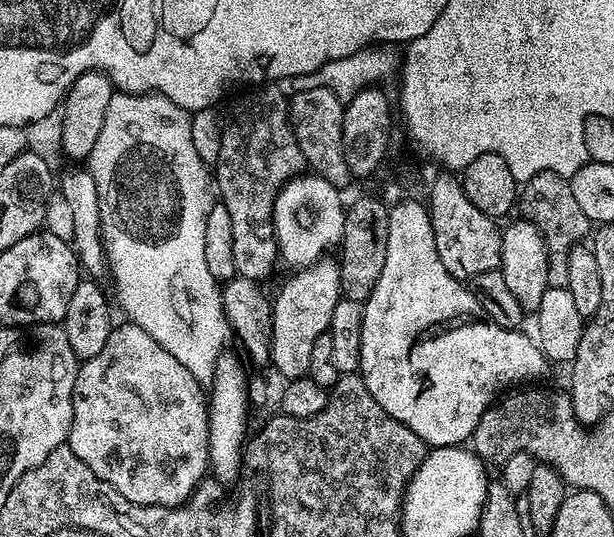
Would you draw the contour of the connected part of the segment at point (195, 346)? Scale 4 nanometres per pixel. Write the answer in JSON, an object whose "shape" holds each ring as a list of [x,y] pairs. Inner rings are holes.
{"shape":[[[116,91],[112,95],[112,103],[108,103],[108,112],[104,115],[104,127],[100,136],[96,138],[96,147],[92,147],[88,158],[88,168],[92,179],[96,183],[96,195],[100,205],[100,223],[102,224],[102,242],[106,252],[106,264],[109,276],[114,276],[114,289],[118,292],[118,305],[127,322],[138,325],[168,355],[184,363],[199,383],[208,383],[214,378],[218,366],[218,359],[227,348],[226,336],[231,336],[232,330],[226,322],[222,310],[222,293],[219,282],[214,280],[212,271],[208,271],[208,263],[204,260],[204,223],[208,223],[208,211],[216,203],[215,194],[212,192],[212,173],[208,166],[196,155],[196,147],[192,147],[192,131],[190,130],[191,114],[180,106],[174,105],[163,93],[151,91],[148,93],[123,93]]]}

